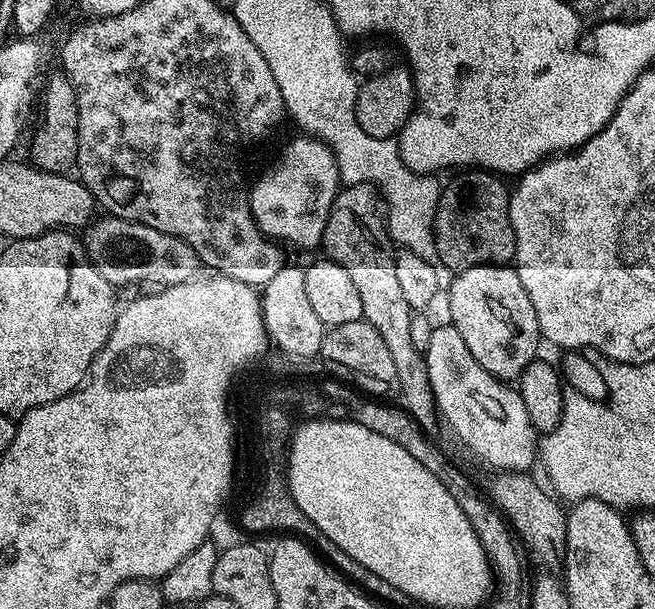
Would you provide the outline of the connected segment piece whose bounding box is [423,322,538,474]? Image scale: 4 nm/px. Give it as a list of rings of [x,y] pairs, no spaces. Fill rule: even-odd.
[[[451,322],[440,324],[428,336],[428,348],[423,349],[426,370],[430,378],[430,390],[436,399],[436,411],[439,419],[448,423],[448,428],[460,439],[460,444],[476,460],[481,460],[488,468],[497,468],[500,474],[528,472],[531,464],[538,460],[538,433],[530,422],[530,414],[526,414],[526,406],[522,402],[519,391],[503,380],[497,380],[482,366],[478,366],[478,358],[470,354],[462,334]]]

